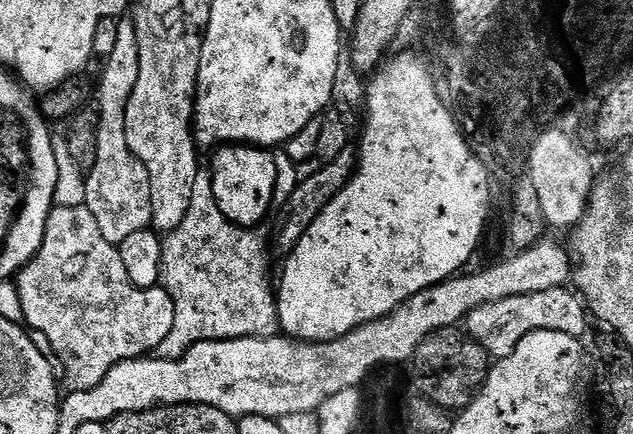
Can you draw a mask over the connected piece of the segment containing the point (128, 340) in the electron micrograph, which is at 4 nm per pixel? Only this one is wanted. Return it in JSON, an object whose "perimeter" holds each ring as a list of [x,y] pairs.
{"perimeter":[[[59,206],[51,213],[47,234],[39,253],[25,265],[17,277],[19,297],[23,303],[23,320],[36,333],[47,336],[63,359],[67,384],[71,392],[97,386],[123,360],[138,360],[154,353],[169,338],[175,322],[175,299],[166,287],[138,288],[125,268],[118,247],[103,232],[98,215],[90,207]]]}

